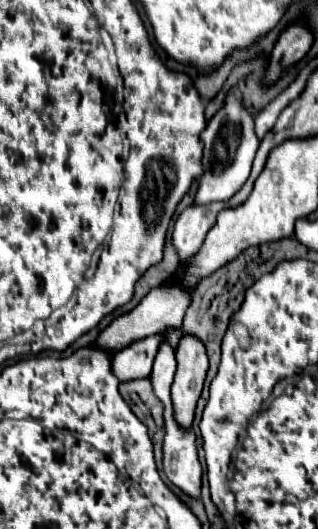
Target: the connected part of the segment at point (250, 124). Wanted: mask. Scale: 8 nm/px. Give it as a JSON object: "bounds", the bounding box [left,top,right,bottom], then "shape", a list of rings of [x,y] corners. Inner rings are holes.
{"bounds":[194,94,260,206],"shape":[[[230,94],[226,98],[224,108],[208,122],[208,126],[202,132],[202,142],[204,174],[198,180],[194,204],[204,206],[218,200],[230,200],[230,196],[234,196],[250,176],[250,166],[260,144],[254,134],[254,118],[250,116],[250,112],[246,112],[244,102],[236,94]]]}

